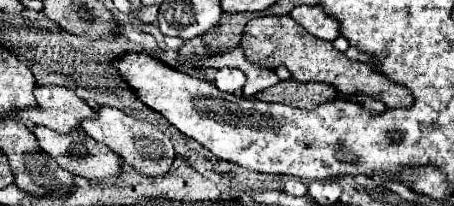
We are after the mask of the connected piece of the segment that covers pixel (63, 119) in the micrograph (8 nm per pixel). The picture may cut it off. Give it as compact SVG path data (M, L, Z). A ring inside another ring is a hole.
M36 86L34 88L36 106L16 112L24 122L42 124L54 132L70 132L80 126L84 118L96 118L94 110L86 106L72 90L62 86Z

